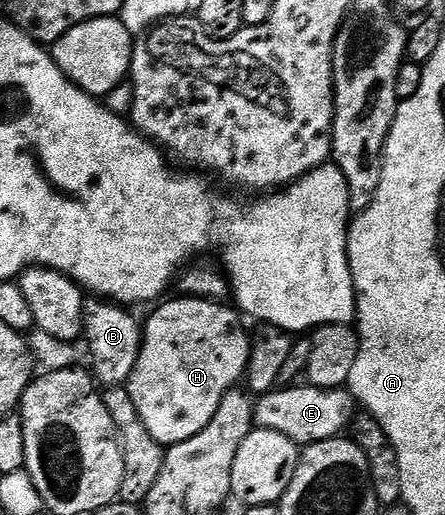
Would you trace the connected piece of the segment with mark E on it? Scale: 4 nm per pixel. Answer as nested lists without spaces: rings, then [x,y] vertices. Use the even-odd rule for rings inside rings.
[[[308,383],[275,387],[270,393],[260,394],[253,407],[253,423],[256,428],[279,431],[279,435],[287,435],[287,439],[299,447],[342,436],[350,428],[354,416],[355,402],[348,388],[324,389]]]

